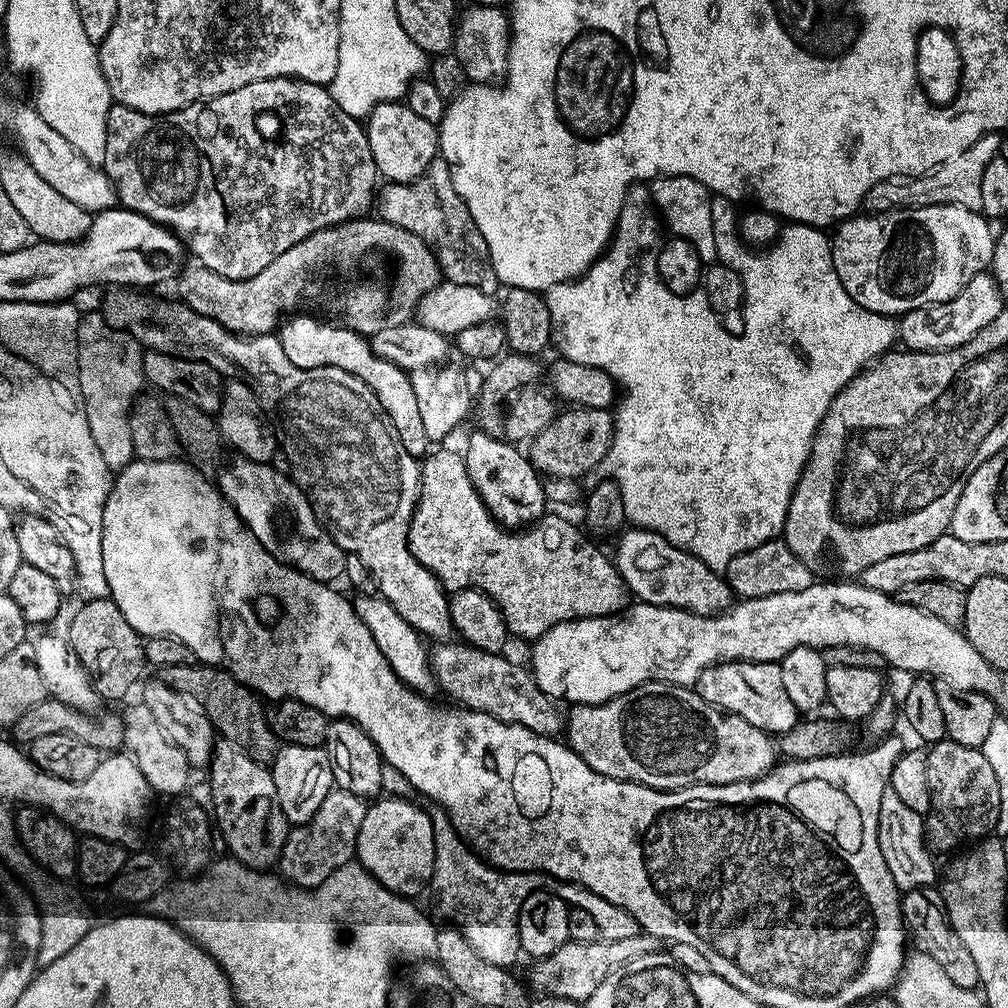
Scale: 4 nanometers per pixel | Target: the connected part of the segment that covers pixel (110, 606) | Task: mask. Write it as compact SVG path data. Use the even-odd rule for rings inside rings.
M111 598L85 599L83 603L68 624L66 639L71 644L74 654L78 654L82 666L86 666L94 690L99 694L101 701L120 700L136 683L141 683L140 675L143 674L144 668L146 669L145 637L136 632L134 626L130 626L130 622L126 622L122 610L118 610Z

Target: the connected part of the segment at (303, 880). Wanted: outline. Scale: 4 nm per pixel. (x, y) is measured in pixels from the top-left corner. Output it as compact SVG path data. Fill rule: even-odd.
M333 790L310 822L295 825L289 831L284 848L280 851L279 875L300 890L311 890L326 882L334 870L355 857L358 830L362 830L362 818L366 818L367 809L365 797Z

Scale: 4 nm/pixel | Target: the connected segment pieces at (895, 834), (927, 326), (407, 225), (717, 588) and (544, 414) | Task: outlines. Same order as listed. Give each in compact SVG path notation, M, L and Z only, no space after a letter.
M890 788L884 790L882 802L879 803L878 844L890 874L900 891L933 887L937 883L938 868L936 872L932 862L933 855L926 847L923 815L903 804L898 794Z
M985 270L970 278L954 298L903 313L898 320L898 340L910 352L944 352L948 348L960 348L970 342L978 330L986 330L1005 307L1006 297L1000 293L991 271Z
M432 160L424 173L410 182L385 183L379 189L378 204L379 200L379 215L386 222L402 226L402 230L410 230L410 234L418 234L418 238L430 246L445 281L474 286L483 292L497 291L498 281L494 266L488 261L488 247L478 226L474 226L474 218L470 218L470 210L466 210L466 202L462 202L458 190L454 190L450 166L445 160Z
M629 527L619 533L618 539L614 563L628 584L629 593L639 603L680 608L699 616L717 616L732 607L734 593L727 579L706 566L706 562L694 558L694 554L666 542L666 538L646 528Z
M510 352L489 367L474 402L474 420L476 416L482 432L508 443L526 444L550 424L558 414L558 402L545 386L546 368L540 362L537 357Z

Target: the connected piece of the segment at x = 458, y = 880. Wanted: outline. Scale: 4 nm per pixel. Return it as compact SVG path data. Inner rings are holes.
M435 806L427 809L434 826L434 870L431 891L436 891L436 908L445 916L449 925L455 926L490 962L499 968L511 969L516 959L521 959L520 911L522 902L530 894L545 887L542 872L502 872L485 862L464 843L450 822L447 812Z

